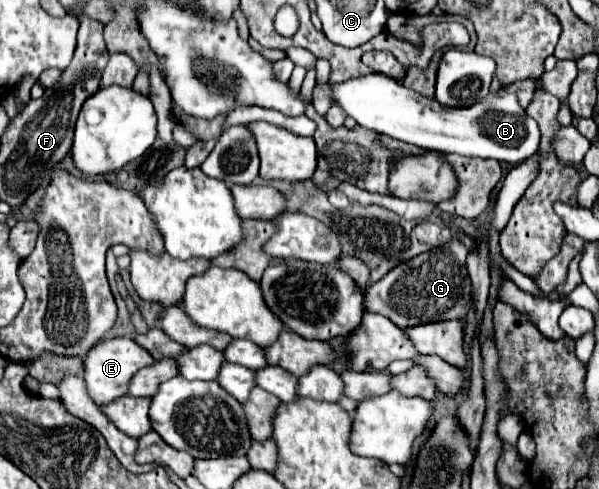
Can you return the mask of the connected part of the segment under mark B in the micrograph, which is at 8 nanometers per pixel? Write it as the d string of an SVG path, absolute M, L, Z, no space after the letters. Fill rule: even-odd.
M382 74L354 78L330 88L334 104L342 106L344 112L352 116L360 126L402 140L406 144L414 144L418 148L520 164L528 160L540 146L540 128L536 120L526 116L526 110L520 108L514 94L506 94L500 90L490 92L484 102L478 102L474 106L446 108L440 102L424 98L418 92L404 88L400 82ZM486 106L492 106L492 112L486 110Z

